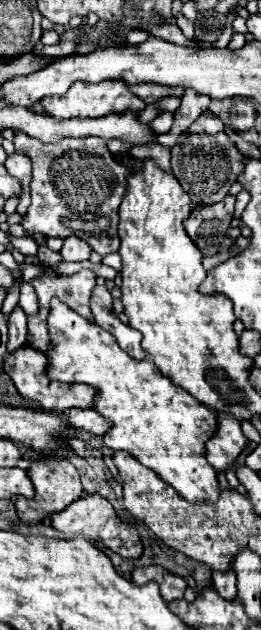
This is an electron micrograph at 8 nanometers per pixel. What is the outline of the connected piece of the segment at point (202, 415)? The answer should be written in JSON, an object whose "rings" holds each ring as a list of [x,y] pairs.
{"rings":[[[58,298],[52,300],[52,310],[48,316],[48,330],[52,336],[52,348],[46,352],[50,366],[48,376],[60,382],[84,382],[98,388],[98,396],[94,402],[94,410],[104,418],[114,422],[114,428],[104,434],[104,444],[112,450],[122,450],[134,456],[140,464],[154,470],[166,484],[170,484],[184,500],[192,504],[216,502],[220,496],[218,474],[206,460],[206,442],[214,436],[218,428],[216,412],[200,404],[194,396],[190,396],[184,388],[178,388],[164,376],[150,360],[134,360],[130,358],[118,344],[112,334],[100,328],[94,322],[88,322]]]}

